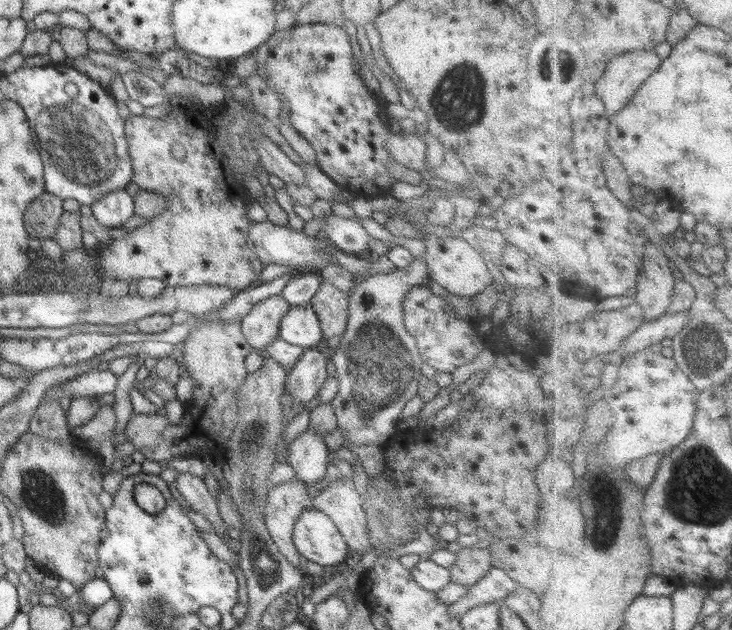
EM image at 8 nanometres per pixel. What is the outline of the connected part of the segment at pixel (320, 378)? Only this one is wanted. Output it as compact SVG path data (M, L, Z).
M316 347L308 348L303 351L300 360L290 370L290 374L285 380L285 392L293 400L303 404L304 408L318 394L329 377L326 369L328 360Z

